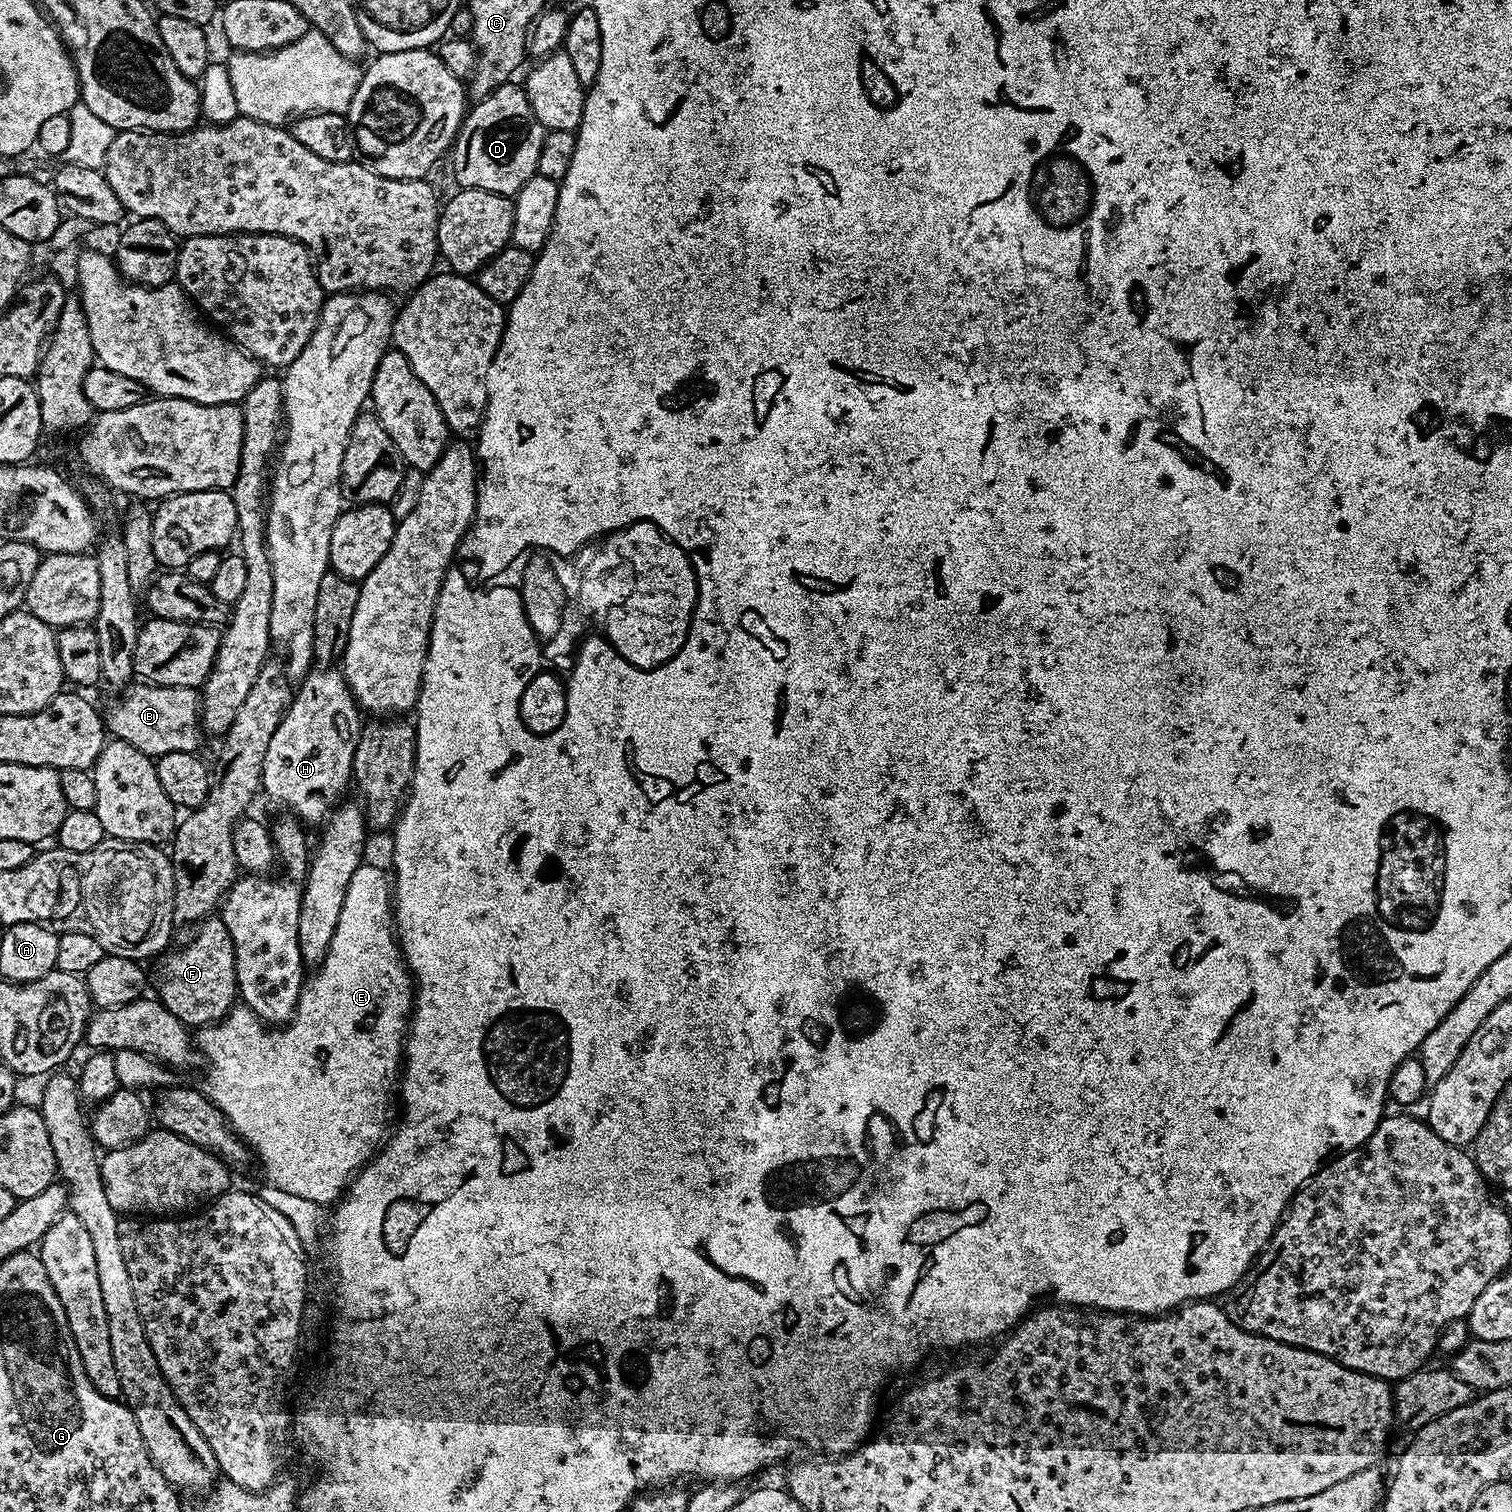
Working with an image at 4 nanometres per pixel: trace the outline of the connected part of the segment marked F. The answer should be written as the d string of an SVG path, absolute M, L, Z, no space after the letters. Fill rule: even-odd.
M213 914L195 925L192 941L177 952L168 950L159 957L160 965L156 968L156 992L161 1004L174 1014L183 1024L189 1026L207 1026L223 1020L224 1015L237 1003L236 991L236 959L234 958L234 942L230 942L230 930L221 922L219 915Z

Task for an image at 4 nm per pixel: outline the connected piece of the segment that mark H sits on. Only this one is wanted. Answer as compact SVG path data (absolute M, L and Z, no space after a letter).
M336 666L313 667L308 675L299 681L292 703L288 705L278 730L274 730L274 738L270 738L264 763L263 795L268 795L276 804L285 804L288 807L285 809L305 825L323 825L331 816L332 809L341 803L340 795L352 780L354 750L358 746L362 727L360 716L362 717L362 709L352 697L343 671Z

